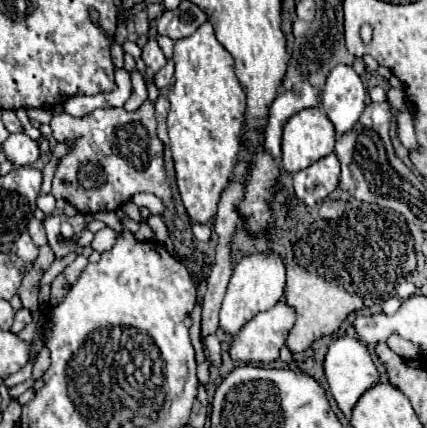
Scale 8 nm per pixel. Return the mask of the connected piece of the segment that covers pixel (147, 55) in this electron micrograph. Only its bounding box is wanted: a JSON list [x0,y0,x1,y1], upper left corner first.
[142,38,166,80]

